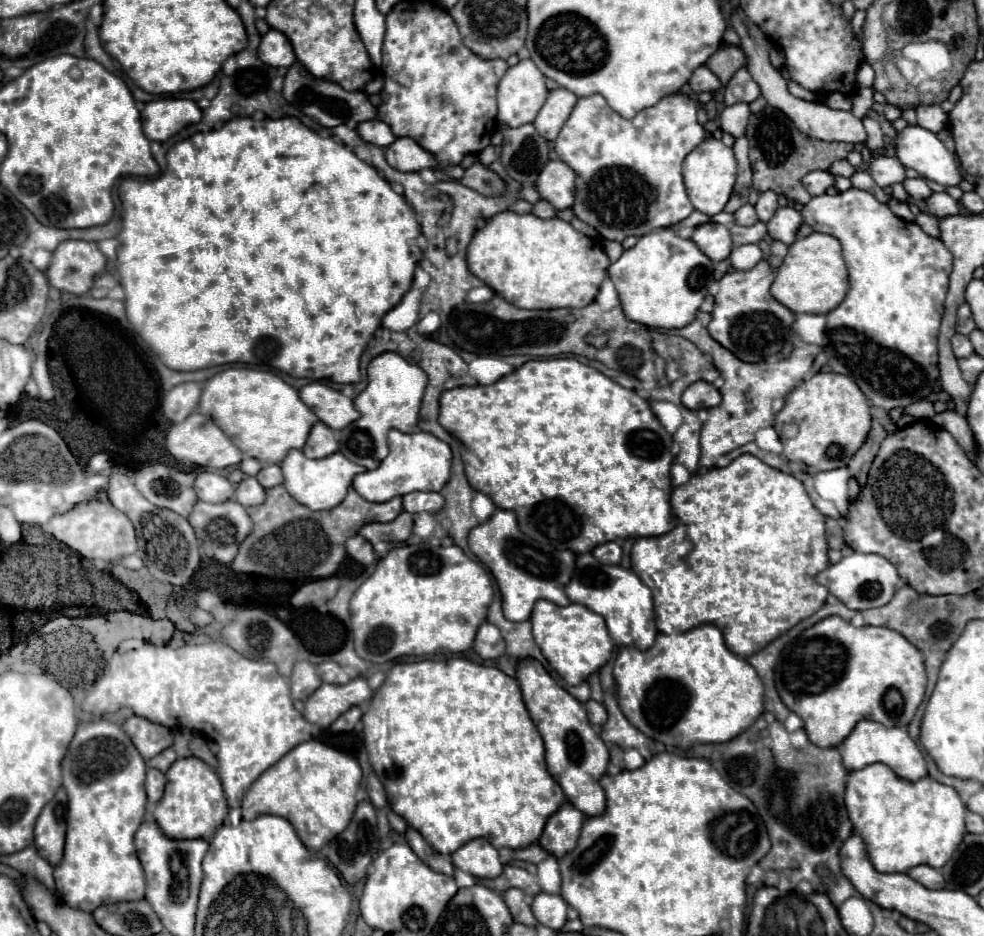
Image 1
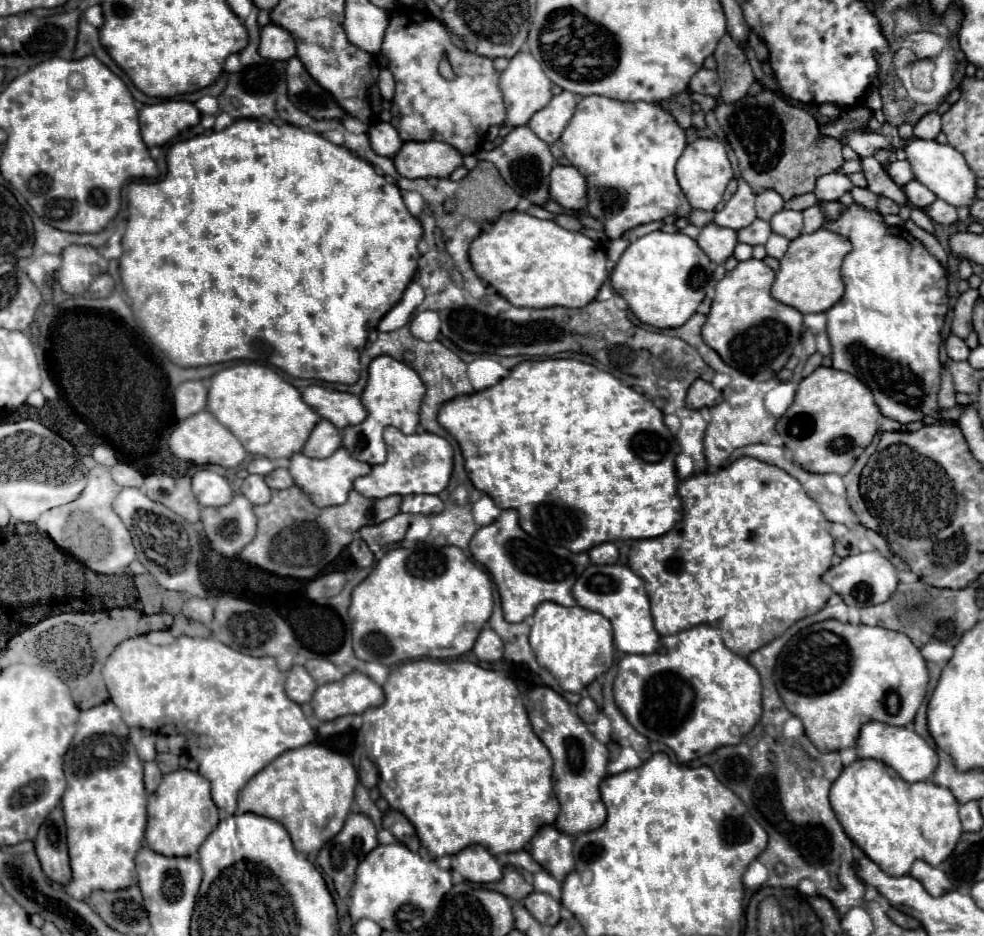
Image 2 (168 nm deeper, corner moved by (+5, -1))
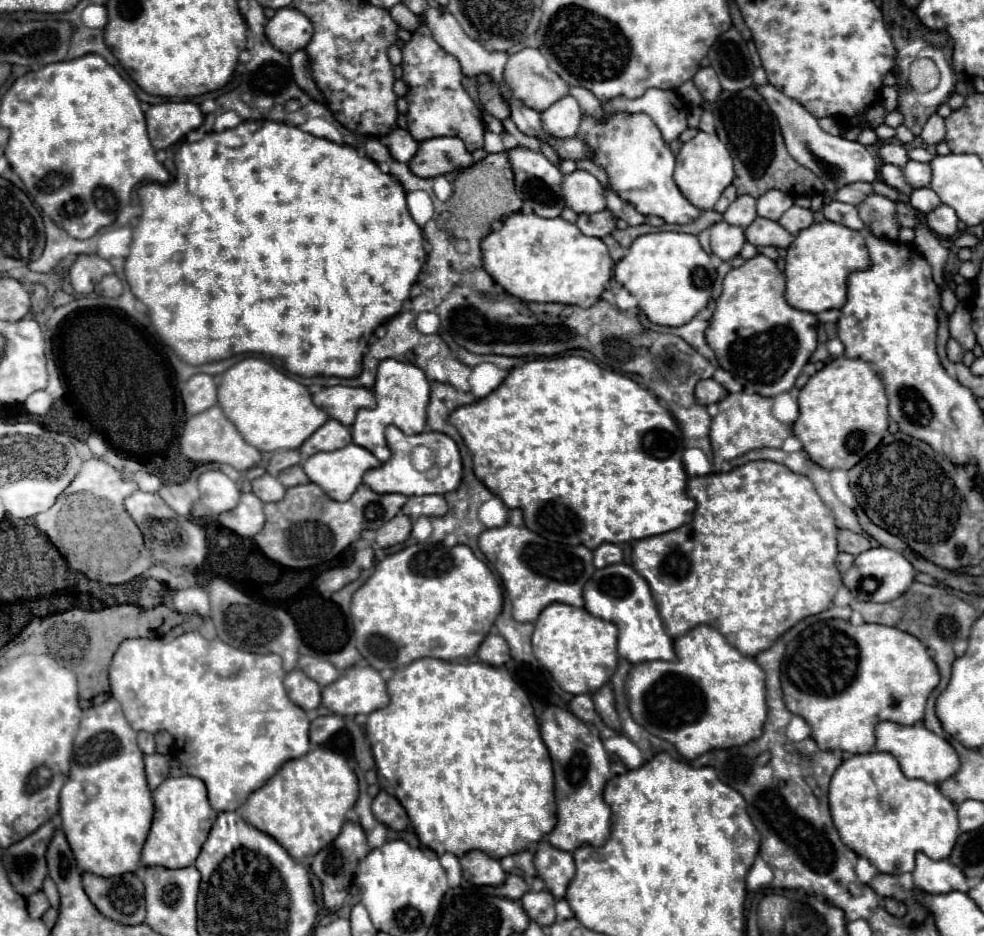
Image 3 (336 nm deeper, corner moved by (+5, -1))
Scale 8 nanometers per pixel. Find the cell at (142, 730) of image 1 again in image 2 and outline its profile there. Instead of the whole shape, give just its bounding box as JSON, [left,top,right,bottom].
[129,728,157,762]

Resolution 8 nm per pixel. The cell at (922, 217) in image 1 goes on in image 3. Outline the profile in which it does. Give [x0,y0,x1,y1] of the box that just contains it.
[941,288,959,314]

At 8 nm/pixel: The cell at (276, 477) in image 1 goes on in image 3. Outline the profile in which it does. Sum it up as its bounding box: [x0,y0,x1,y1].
[277,466,311,486]

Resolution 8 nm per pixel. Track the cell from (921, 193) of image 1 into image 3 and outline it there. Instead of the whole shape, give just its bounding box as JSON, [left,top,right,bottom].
[909,188,941,214]

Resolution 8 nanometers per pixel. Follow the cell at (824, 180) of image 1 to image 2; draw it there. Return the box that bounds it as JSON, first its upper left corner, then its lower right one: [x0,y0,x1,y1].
[815,172,853,202]

